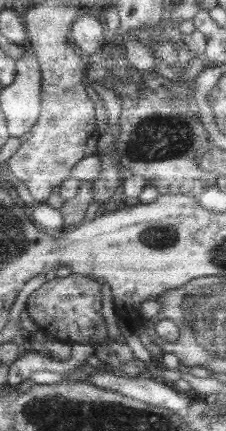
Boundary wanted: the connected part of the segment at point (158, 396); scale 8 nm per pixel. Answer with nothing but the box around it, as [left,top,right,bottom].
[87,369,191,415]

